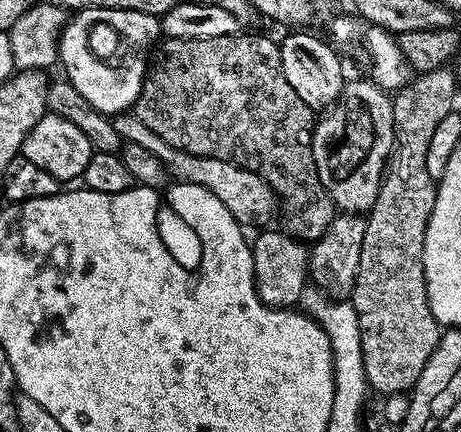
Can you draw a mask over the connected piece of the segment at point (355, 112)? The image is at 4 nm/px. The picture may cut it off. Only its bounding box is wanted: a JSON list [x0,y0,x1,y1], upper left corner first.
[313,79,393,214]

